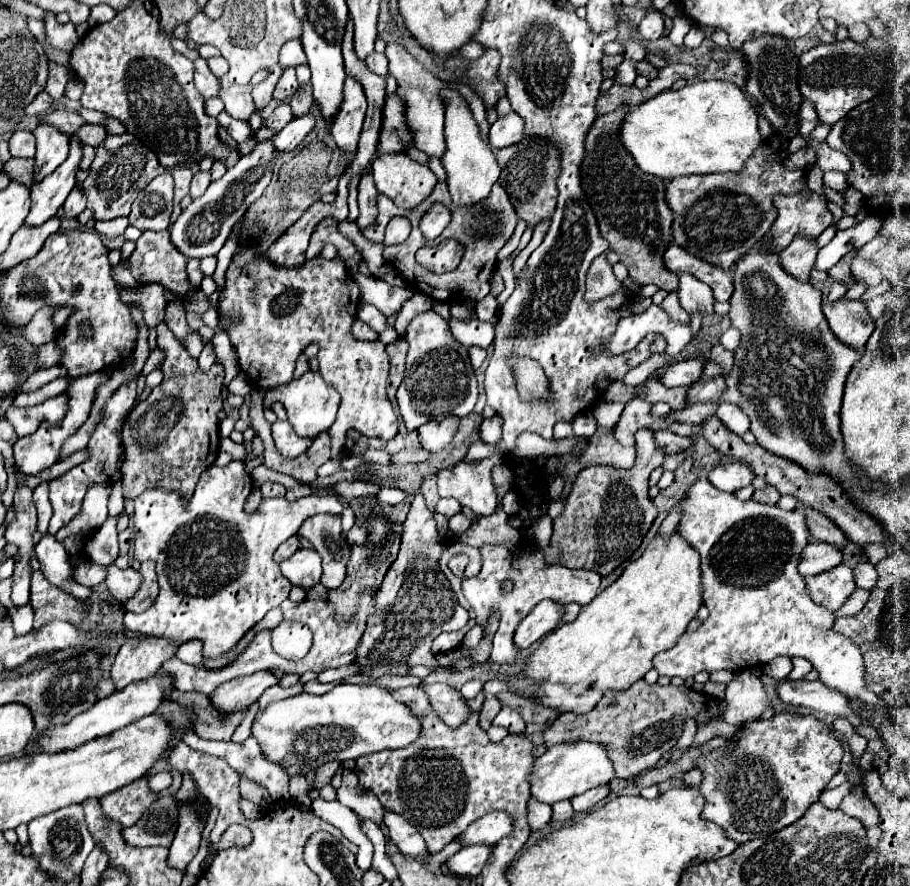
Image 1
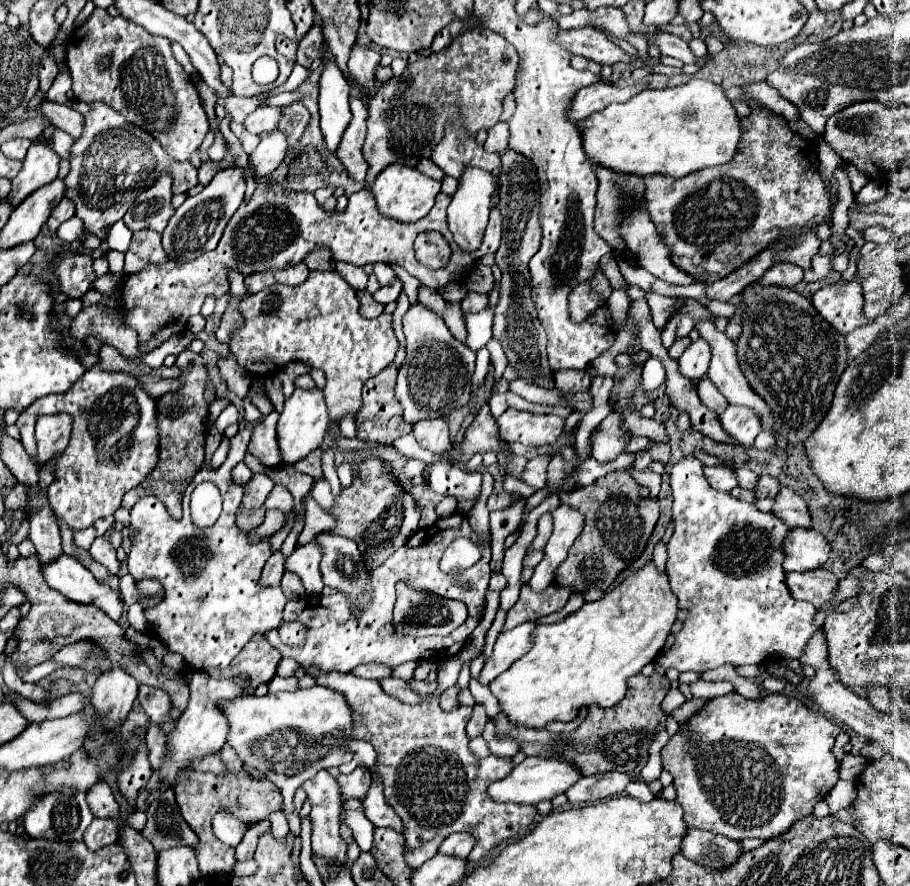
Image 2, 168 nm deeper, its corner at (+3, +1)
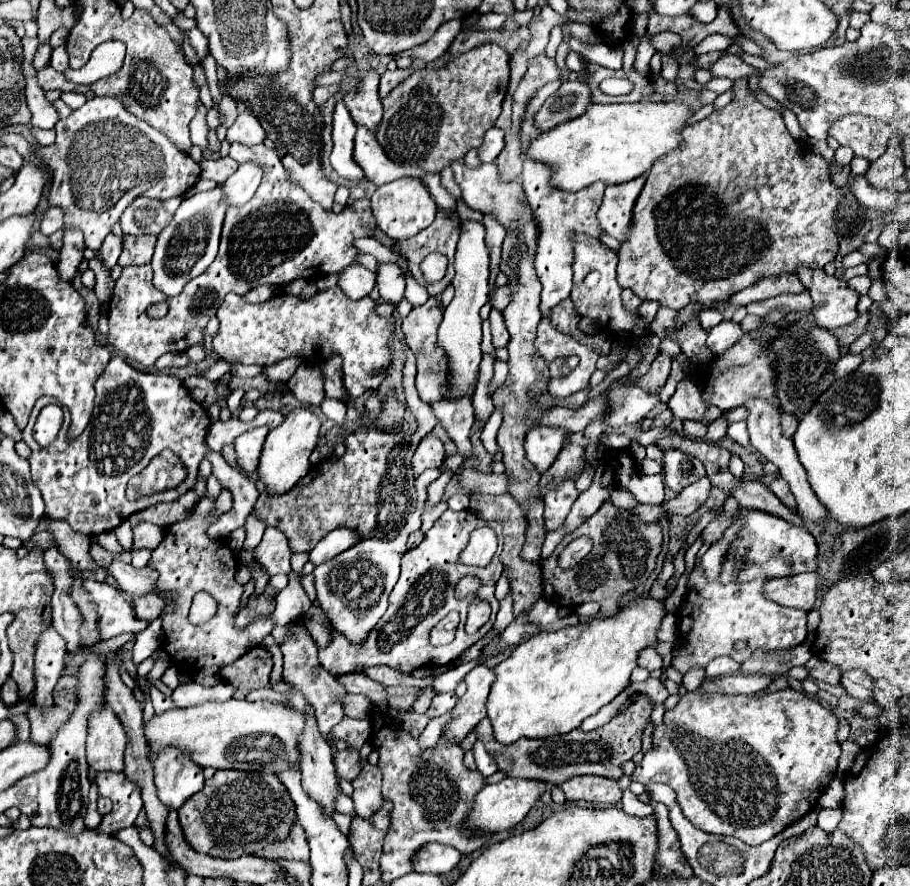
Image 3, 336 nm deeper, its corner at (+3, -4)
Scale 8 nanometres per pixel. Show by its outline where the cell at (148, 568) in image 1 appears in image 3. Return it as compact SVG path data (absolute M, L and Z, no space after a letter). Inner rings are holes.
M145 595L145 597L135 599L133 607L135 607L135 615L139 619L153 621L153 619L157 619L163 613L163 599L155 597L155 595Z

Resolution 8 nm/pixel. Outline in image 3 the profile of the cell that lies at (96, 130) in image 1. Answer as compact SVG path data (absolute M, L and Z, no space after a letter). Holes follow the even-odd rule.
M23 37L23 49L25 51L23 51L21 71L23 71L23 77L25 77L25 97L27 97L27 105L33 113L31 125L41 127L41 129L51 129L59 121L59 115L53 109L53 105L45 99L45 93L37 83L37 75L35 75L37 71L33 67L33 55L37 51L37 45L39 45L37 39Z

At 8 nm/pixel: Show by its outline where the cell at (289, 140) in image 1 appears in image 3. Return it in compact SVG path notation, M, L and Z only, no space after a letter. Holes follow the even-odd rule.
M243 163L239 169L223 183L225 201L229 201L231 207L245 205L257 191L263 177L263 169L255 163Z

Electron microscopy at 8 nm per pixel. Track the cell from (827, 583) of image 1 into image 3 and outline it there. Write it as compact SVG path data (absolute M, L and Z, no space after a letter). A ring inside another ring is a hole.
M799 573L793 577L769 579L765 583L763 593L765 597L769 597L779 605L811 611L815 601L815 589L817 589L817 573Z

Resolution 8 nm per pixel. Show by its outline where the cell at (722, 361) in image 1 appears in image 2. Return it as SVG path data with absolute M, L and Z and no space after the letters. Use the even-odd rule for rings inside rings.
M697 320L695 324L695 330L699 330L699 336L703 340L709 340L709 348L711 348L711 364L709 364L709 370L707 370L707 378L719 388L719 392L731 402L731 404L739 404L739 406L749 406L753 408L755 412L759 412L759 416L763 418L763 428L765 430L771 430L773 426L773 418L771 418L771 412L767 408L767 404L749 388L739 364L737 364L737 356L735 356L735 344L725 336L725 334L719 334L717 326L713 320Z

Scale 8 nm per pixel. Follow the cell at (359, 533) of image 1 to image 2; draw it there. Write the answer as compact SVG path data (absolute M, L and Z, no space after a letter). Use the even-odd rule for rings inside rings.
M309 498L309 500L305 502L305 506L307 506L307 512L305 512L305 528L303 528L303 532L299 534L299 540L297 540L299 544L307 544L307 542L311 542L319 532L323 532L323 530L333 530L333 528L337 526L337 520L333 520L333 516L329 516L327 512L323 512L313 498Z

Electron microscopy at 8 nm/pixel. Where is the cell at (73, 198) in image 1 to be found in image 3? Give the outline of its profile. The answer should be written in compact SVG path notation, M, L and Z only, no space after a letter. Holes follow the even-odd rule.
M49 207L43 213L43 219L41 219L41 233L51 235L51 233L55 233L59 229L63 229L63 213L57 207Z

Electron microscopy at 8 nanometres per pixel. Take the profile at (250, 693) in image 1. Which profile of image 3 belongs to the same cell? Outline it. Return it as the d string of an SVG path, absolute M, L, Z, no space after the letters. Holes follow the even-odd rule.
M175 747L161 751L155 761L155 785L161 803L167 809L179 809L191 795L203 789L203 769L191 757Z

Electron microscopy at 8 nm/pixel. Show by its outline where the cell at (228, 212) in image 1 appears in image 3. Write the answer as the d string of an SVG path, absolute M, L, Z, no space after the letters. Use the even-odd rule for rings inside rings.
M221 185L211 191L183 199L183 203L173 215L173 221L157 235L151 267L153 267L153 285L159 291L163 291L169 297L181 293L187 281L203 273L209 267L209 263L213 263L219 247L219 235L221 235L225 211L227 211L227 203L221 195Z

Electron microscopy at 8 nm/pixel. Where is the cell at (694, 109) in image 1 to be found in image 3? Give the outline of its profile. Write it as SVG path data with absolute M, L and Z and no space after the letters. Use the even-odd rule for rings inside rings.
M621 103L621 105L589 105L581 117L575 117L571 121L559 123L557 127L537 135L523 153L529 159L547 163L551 169L551 185L563 191L579 191L587 185L593 185L595 181L603 183L625 183L629 179L635 179L649 171L655 159L669 153L671 149L681 145L681 129L685 129L689 123L689 117L693 113L685 103Z

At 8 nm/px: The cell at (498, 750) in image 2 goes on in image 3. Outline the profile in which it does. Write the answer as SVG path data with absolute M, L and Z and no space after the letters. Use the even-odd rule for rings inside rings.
M477 741L475 747L473 747L473 755L475 755L475 763L477 763L477 771L483 775L483 777L489 777L497 771L497 765L493 765L495 761L491 759L491 755L485 751L483 743Z

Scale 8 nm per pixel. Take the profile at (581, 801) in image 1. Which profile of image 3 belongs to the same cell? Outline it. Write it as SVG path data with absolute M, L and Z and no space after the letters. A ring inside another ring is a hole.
M585 775L585 777L573 777L569 781L561 783L561 789L567 797L567 801L595 801L595 803L619 803L621 801L621 789L615 779Z

